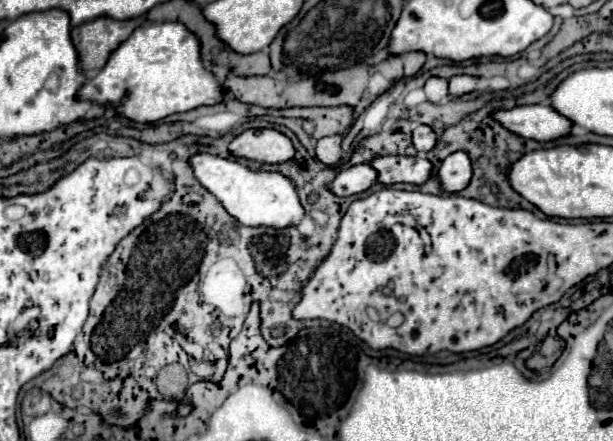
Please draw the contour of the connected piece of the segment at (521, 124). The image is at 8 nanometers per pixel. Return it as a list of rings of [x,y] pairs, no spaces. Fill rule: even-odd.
[[[550,105],[514,107],[510,111],[498,111],[494,119],[524,139],[536,139],[544,143],[566,137],[572,129],[572,121],[564,119],[564,115]]]

